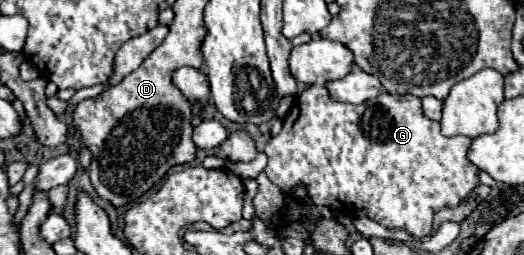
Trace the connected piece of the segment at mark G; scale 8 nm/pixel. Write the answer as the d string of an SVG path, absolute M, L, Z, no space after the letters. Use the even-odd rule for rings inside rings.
M308 86L302 94L296 96L288 116L284 118L284 126L280 130L280 134L272 136L272 140L266 144L264 152L268 156L268 164L264 168L266 176L284 192L300 182L304 182L308 186L308 194L312 198L312 202L316 206L328 206L330 210L344 214L348 218L356 218L356 216L366 216L386 228L404 228L406 232L410 232L414 238L424 238L432 232L432 218L438 210L442 208L456 208L462 200L468 198L468 194L480 184L478 182L478 168L474 164L470 164L468 160L468 150L470 150L472 140L468 136L442 136L440 132L440 122L436 120L426 120L426 116L422 116L422 102L416 96L400 96L400 94L388 94L388 92L380 92L374 100L366 100L362 104L348 104L348 102L340 102L340 100L332 100L330 92L326 92L324 86Z

